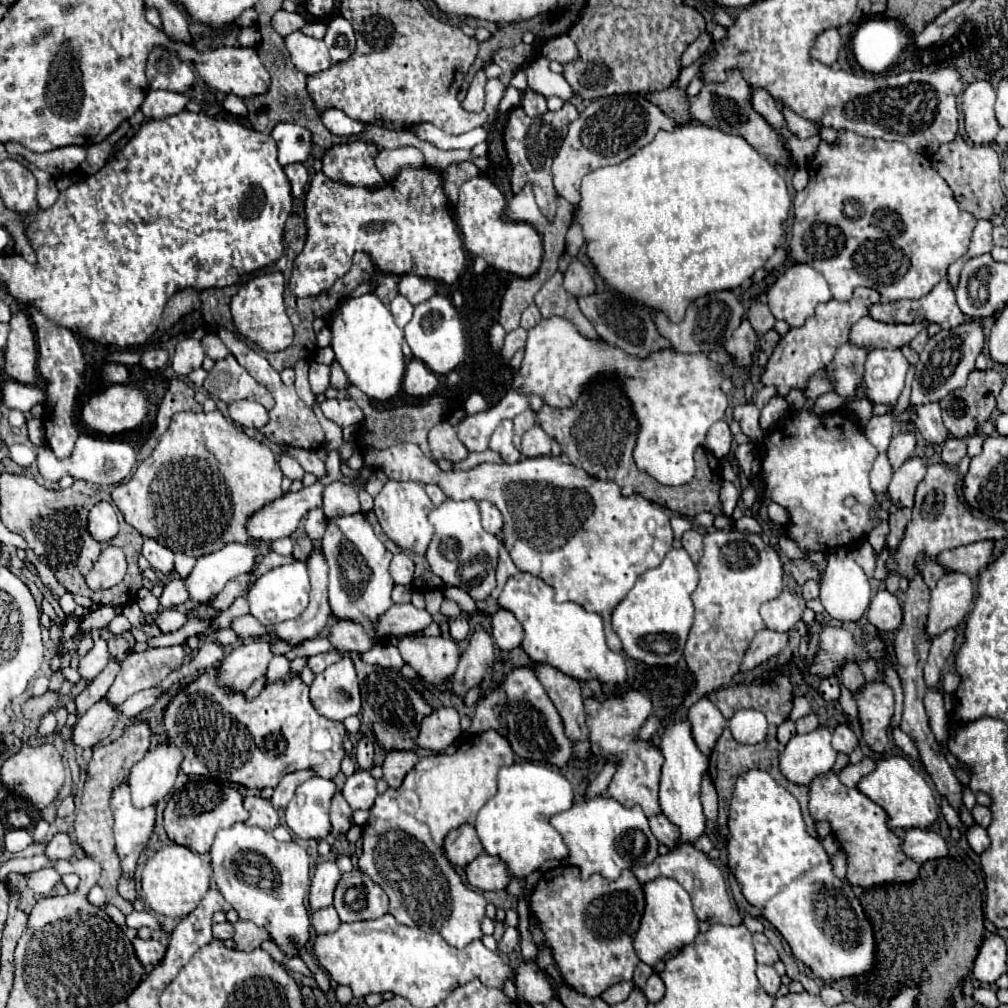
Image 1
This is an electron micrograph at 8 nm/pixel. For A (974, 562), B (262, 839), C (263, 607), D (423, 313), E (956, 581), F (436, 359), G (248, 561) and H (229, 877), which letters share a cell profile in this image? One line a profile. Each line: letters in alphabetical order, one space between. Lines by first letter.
A
B H
C
D F
E
G

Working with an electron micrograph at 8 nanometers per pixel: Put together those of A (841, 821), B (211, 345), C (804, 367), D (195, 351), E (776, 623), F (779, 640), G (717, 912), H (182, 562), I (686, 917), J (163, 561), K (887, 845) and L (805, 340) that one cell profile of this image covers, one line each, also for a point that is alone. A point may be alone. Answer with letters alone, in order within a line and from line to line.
A K
B
C L
D
E
F
G
H
I
J

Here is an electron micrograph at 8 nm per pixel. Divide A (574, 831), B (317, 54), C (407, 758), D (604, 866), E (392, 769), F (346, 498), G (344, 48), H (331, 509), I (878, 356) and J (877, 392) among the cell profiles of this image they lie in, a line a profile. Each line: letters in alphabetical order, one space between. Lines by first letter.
A D
B
C E
F H
G
I J

